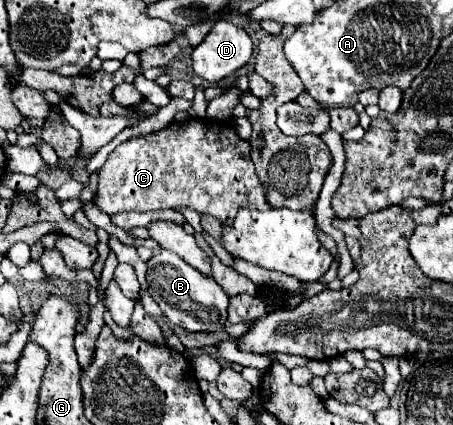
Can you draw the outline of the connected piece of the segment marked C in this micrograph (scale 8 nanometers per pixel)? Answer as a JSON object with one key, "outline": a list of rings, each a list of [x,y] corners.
{"outline":[[[189,118],[163,130],[131,138],[119,144],[99,170],[95,204],[101,212],[147,212],[187,206],[199,214],[211,214],[223,224],[233,224],[241,208],[271,210],[263,184],[249,156],[251,146],[239,138],[231,122]]]}

